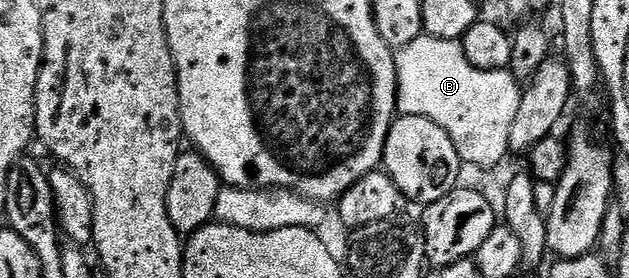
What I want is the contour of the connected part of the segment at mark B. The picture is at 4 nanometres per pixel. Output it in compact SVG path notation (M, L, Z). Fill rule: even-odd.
M423 35L420 39L410 42L410 46L399 49L396 52L396 72L400 75L400 94L398 97L398 108L405 116L421 116L422 118L430 118L430 122L434 122L438 126L442 126L442 130L446 130L446 134L450 134L450 138L454 142L454 146L458 150L461 161L465 165L473 164L476 168L492 168L495 164L500 164L504 160L504 155L509 155L510 149L510 128L514 126L514 116L518 114L520 99L522 97L522 88L511 71L506 72L487 72L486 70L478 70L467 60L467 54L464 52L463 43L460 40L439 40L430 35Z

